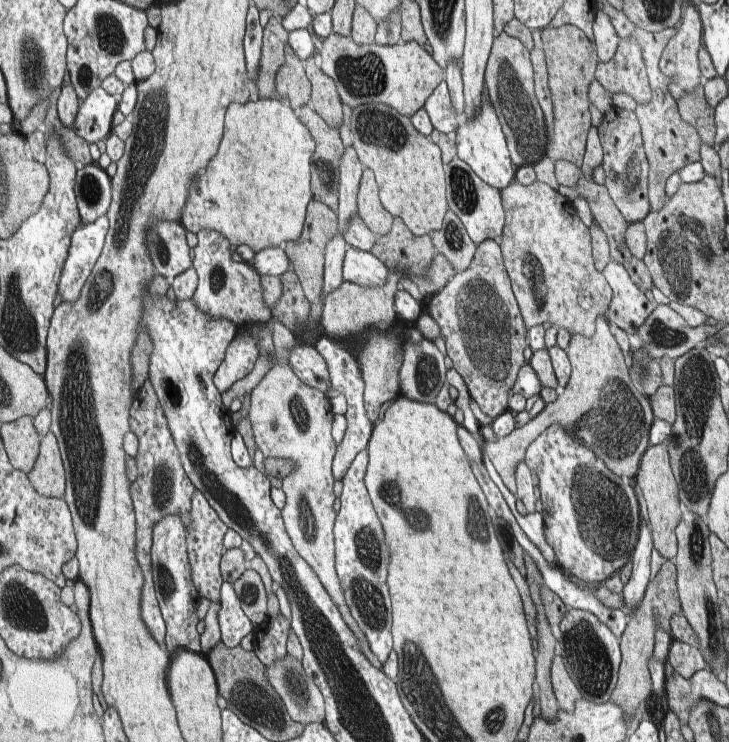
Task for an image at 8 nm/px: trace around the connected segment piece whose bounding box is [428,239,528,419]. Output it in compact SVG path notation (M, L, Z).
M489 239L477 245L472 262L461 272L456 273L442 290L434 293L428 314L441 328L441 336L447 339L446 348L455 368L464 379L471 399L478 403L480 410L490 418L500 417L508 411L508 398L512 396L516 374L524 366L524 348L526 344L526 326L522 320L520 304L513 293L512 279L506 270L500 241Z

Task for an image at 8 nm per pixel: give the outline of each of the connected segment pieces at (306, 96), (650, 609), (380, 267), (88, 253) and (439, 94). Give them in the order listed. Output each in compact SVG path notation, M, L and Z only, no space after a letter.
M289 44L284 46L284 52L286 62L276 74L276 93L282 98L288 98L288 102L298 112L299 108L310 102L311 84L306 76L304 63Z
M668 559L662 564L659 572L649 580L646 592L638 608L629 615L629 623L619 641L621 648L621 663L616 688L610 695L610 700L624 711L626 718L632 718L638 710L638 704L646 702L652 682L650 682L649 661L656 645L656 622L660 628L670 632L672 630L672 618L682 615L681 599L677 590L677 570L673 560Z
M354 247L347 249L342 270L344 282L366 288L384 286L390 272L371 252Z
M100 216L92 224L82 223L82 226L74 230L68 258L58 280L58 294L62 296L63 302L72 304L80 297L86 278L93 272L94 265L105 248L106 232L109 232L107 216Z
M444 80L428 96L423 106L430 117L433 127L444 134L452 136L460 124L461 118L456 114L448 85Z

